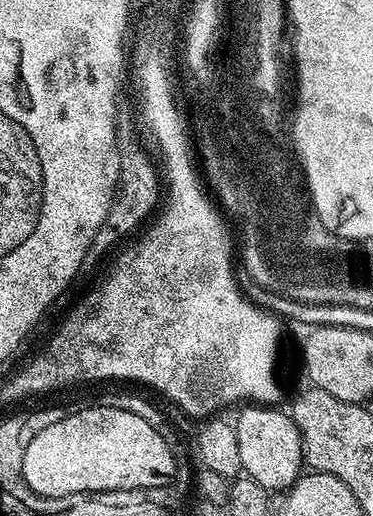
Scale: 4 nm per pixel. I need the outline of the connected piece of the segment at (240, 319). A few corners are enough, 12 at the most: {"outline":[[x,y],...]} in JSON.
{"outline":[[185,132],[167,196],[56,326],[49,381],[126,377],[190,419],[285,389]]}

